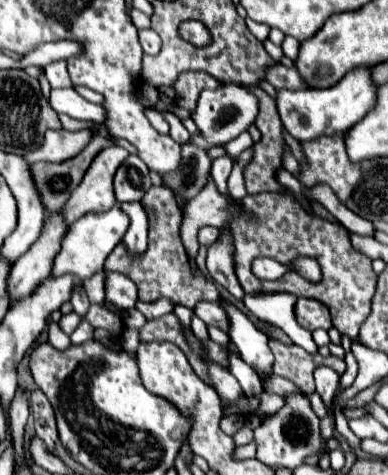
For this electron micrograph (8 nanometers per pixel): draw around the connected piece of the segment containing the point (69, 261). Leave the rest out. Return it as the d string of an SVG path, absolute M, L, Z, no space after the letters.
M119 204L109 208L107 212L85 214L65 234L65 238L61 242L61 252L55 256L55 262L53 262L53 276L61 276L67 272L75 274L79 280L93 276L97 270L103 268L105 258L121 242L127 228L129 228L129 216L119 208Z

